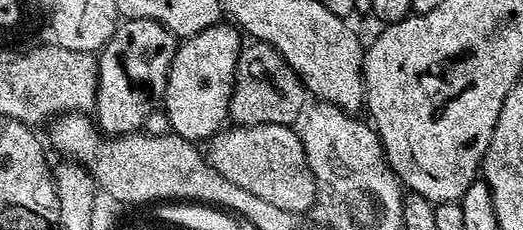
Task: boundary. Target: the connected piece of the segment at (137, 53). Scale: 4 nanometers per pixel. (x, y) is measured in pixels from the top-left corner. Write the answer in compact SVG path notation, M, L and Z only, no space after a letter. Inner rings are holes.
M124 19L98 55L100 72L94 119L105 136L115 137L139 132L146 117L157 110L164 98L164 89L178 40L158 21Z

